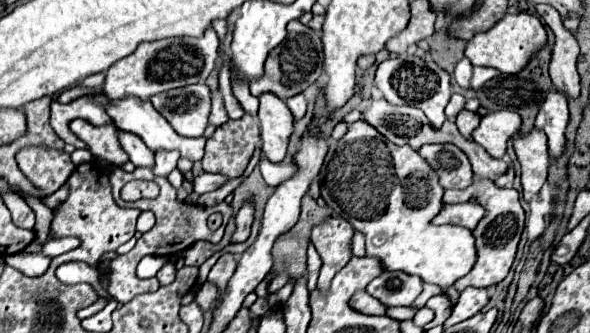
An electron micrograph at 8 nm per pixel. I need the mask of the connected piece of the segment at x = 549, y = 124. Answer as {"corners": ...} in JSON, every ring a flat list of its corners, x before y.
{"corners":[[550,87,536,115,536,127,548,135,548,147,552,159,556,159,564,149,566,125,568,125,568,99,556,87]]}

